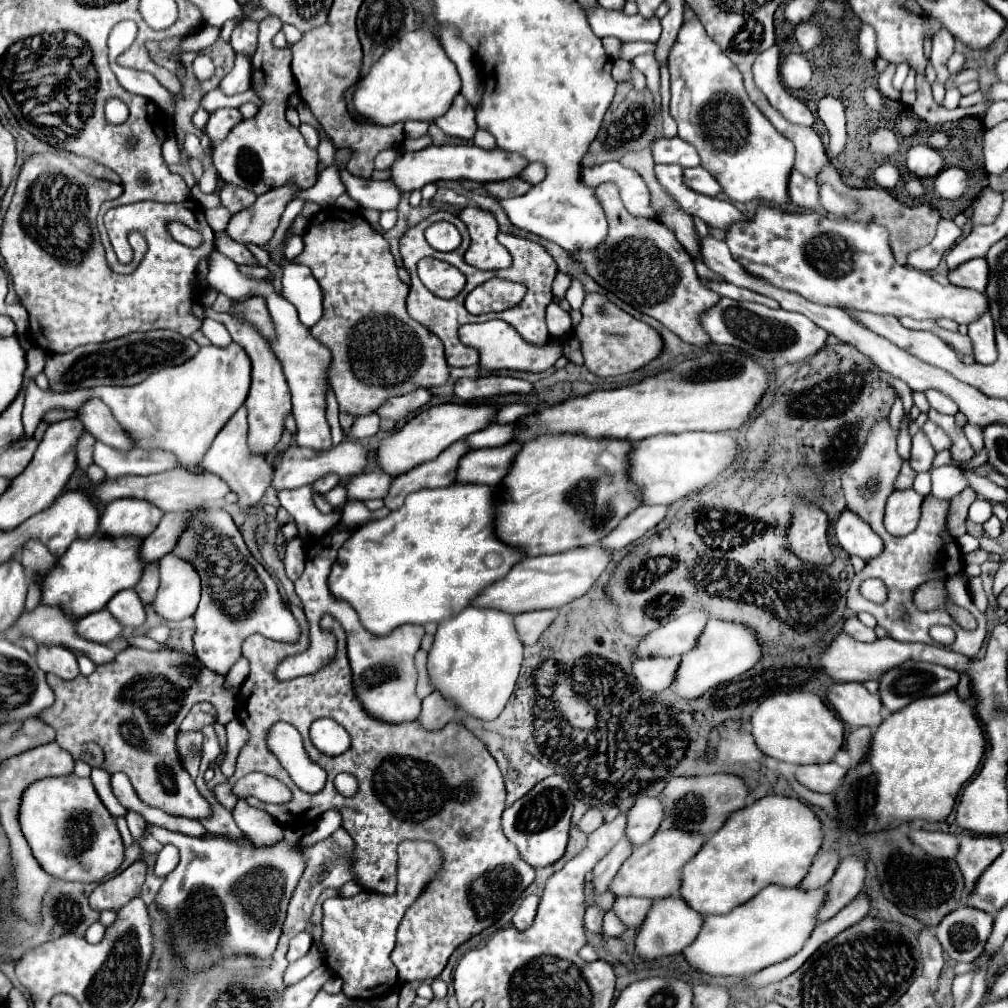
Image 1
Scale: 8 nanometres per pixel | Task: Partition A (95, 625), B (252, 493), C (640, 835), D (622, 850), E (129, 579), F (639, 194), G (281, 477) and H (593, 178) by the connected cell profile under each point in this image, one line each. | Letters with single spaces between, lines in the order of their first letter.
A
B
C
D
E
F H
G

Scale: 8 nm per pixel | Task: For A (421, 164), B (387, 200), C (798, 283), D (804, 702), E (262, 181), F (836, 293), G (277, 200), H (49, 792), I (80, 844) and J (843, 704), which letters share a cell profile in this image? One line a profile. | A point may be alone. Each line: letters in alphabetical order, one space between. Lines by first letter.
A
B
C F
D
E
G
H I
J

